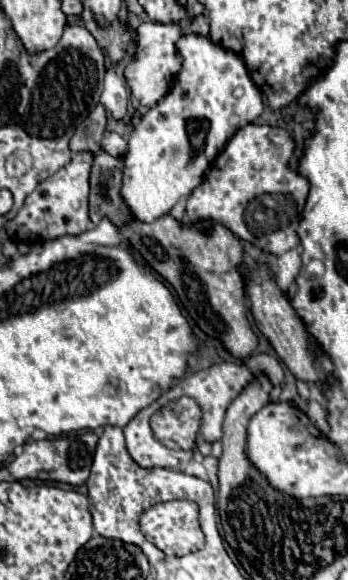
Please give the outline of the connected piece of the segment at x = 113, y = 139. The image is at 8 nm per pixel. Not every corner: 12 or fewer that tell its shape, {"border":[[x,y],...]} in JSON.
{"border":[[119,133],[103,139],[103,149],[111,155],[125,153],[127,141]]}

